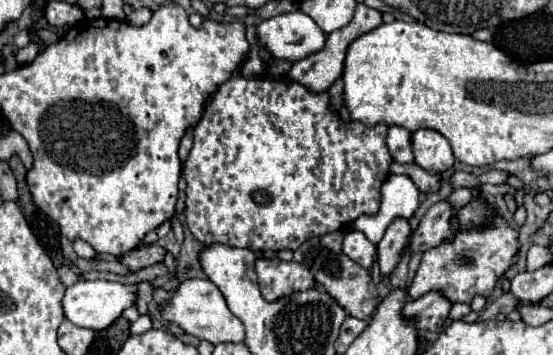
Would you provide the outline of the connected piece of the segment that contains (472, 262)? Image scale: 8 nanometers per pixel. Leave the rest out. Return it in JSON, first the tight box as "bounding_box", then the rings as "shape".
{"bounding_box":[409,188,519,302],"shape":[[[453,188],[453,192],[447,196],[447,202],[451,204],[453,212],[459,208],[467,206],[473,200],[485,202],[493,214],[491,222],[477,226],[477,228],[467,228],[463,230],[459,226],[459,220],[453,216],[451,220],[451,230],[453,230],[453,240],[443,240],[439,246],[427,250],[421,258],[419,270],[409,286],[409,298],[417,300],[427,292],[441,292],[449,302],[471,302],[473,296],[481,294],[485,298],[491,296],[493,288],[497,286],[497,280],[517,262],[519,256],[519,232],[509,226],[509,222],[493,208],[491,202],[487,202],[479,188]]]}

